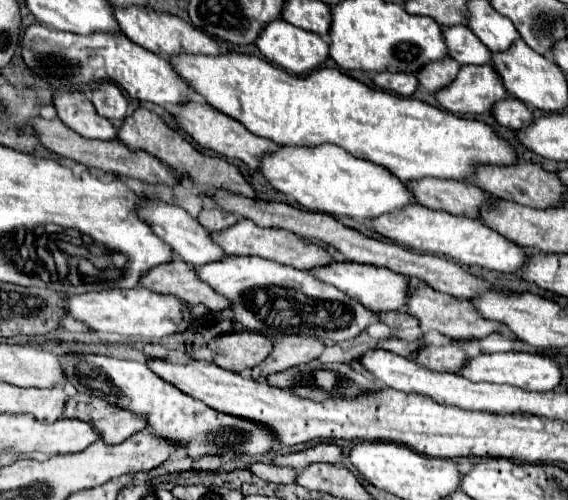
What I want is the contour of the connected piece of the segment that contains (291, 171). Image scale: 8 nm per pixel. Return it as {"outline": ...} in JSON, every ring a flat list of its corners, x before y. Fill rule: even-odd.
{"outline":[[320,144,318,148,280,146,280,150,262,156,258,170,278,192,292,196,302,208,312,212,368,220,416,202,408,188,386,168,358,160,332,144]]}

